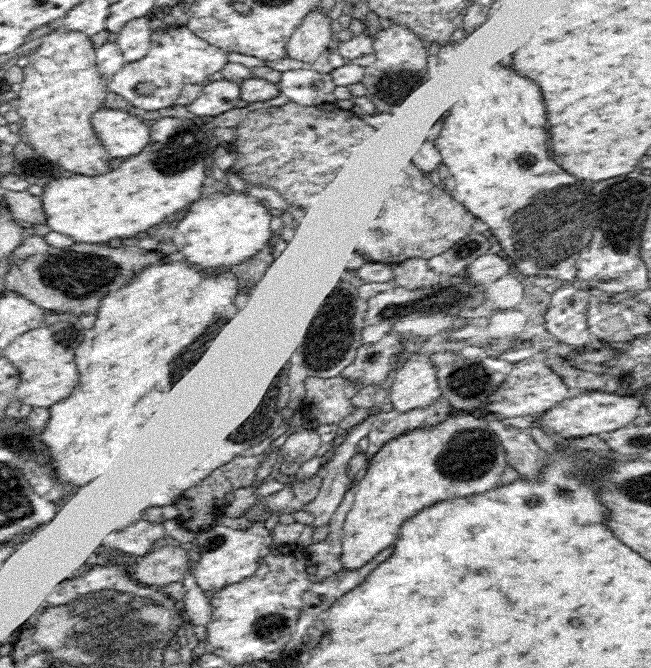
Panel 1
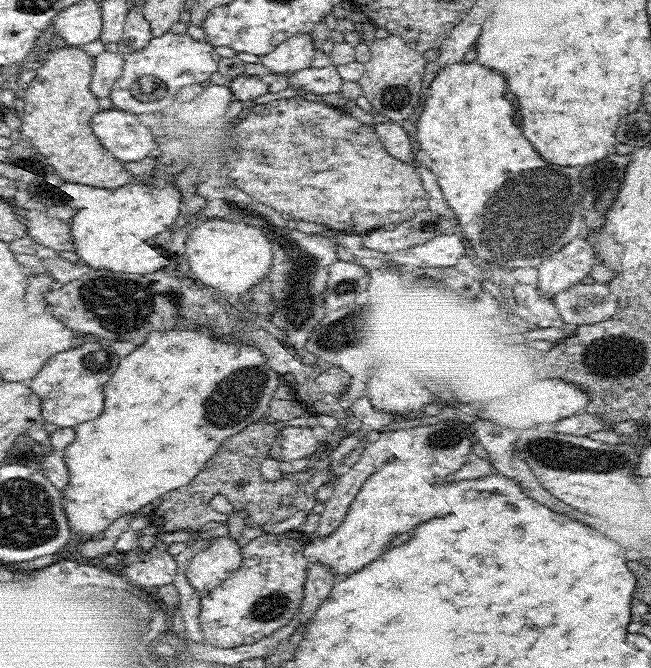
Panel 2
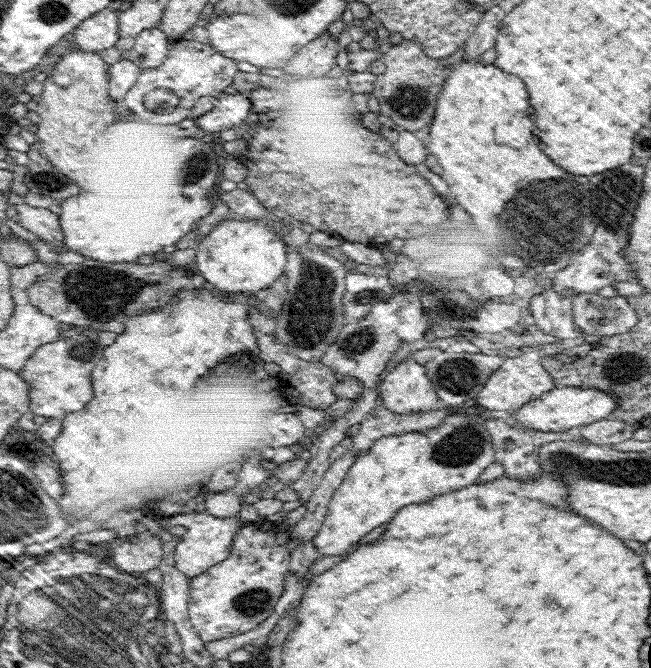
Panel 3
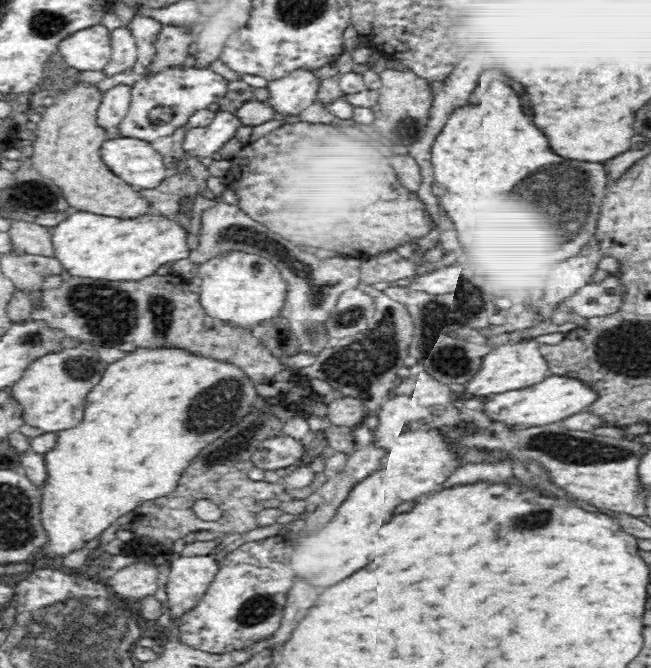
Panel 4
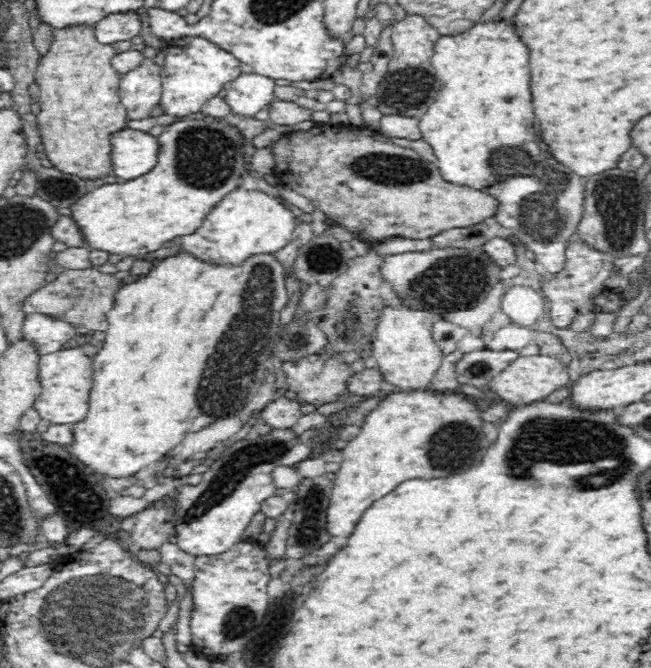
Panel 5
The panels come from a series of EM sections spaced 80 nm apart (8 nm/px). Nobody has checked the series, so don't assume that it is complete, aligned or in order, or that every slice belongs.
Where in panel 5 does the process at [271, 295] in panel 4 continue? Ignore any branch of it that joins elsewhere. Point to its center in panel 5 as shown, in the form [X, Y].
[246, 223]

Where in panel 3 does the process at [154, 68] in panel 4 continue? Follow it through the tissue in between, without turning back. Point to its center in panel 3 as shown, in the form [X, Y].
[187, 5]

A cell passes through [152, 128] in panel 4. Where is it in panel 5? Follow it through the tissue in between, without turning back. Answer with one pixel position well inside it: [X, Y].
[195, 71]

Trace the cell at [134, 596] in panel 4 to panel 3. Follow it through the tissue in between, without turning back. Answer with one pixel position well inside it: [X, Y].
[142, 553]

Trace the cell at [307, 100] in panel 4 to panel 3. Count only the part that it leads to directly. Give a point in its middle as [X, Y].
[316, 60]

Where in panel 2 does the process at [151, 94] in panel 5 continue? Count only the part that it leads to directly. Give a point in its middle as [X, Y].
[137, 36]

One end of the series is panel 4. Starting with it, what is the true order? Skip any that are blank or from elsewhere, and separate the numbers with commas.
4, 2, 3, 1, 5

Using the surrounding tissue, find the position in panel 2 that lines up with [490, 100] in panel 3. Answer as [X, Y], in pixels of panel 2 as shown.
[476, 90]

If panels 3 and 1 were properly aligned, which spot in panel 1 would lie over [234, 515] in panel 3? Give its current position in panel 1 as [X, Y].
[258, 536]

